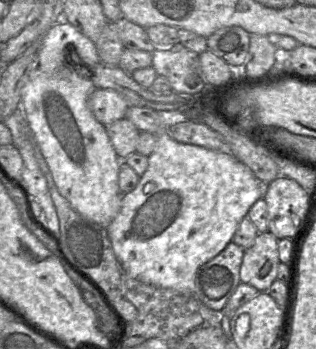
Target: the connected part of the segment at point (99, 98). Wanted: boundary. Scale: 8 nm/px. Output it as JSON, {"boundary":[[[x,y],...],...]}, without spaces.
{"boundary":[[[96,89],[89,97],[94,117],[104,126],[125,118],[130,107],[127,100],[111,89]]]}

